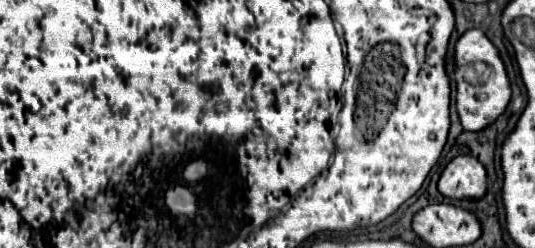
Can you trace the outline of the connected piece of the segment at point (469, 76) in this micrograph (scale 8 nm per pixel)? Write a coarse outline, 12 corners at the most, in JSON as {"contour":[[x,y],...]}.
{"contour":[[485,32],[455,52],[457,112],[465,130],[497,122],[513,96]]}

